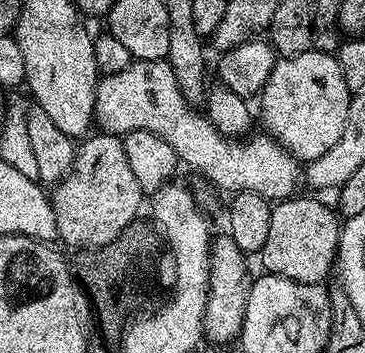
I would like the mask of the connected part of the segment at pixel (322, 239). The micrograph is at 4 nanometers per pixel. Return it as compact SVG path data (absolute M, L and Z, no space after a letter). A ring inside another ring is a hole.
M294 195L287 200L278 200L271 207L271 227L267 229L267 242L263 242L259 259L270 276L291 278L304 284L320 284L328 281L329 271L334 271L337 258L337 244L341 240L342 221L332 207L321 200L312 200L309 196Z

